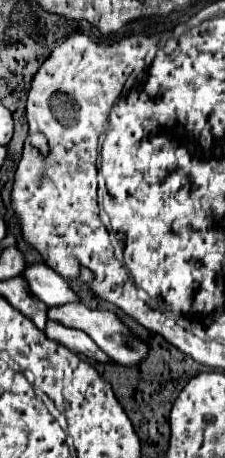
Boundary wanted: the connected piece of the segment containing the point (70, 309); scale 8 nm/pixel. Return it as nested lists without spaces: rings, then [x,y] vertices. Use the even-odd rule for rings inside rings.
[[[71,302],[71,304],[63,304],[63,306],[53,306],[47,308],[47,318],[55,320],[67,328],[79,328],[85,334],[89,334],[93,338],[93,342],[113,360],[117,360],[119,364],[125,366],[133,366],[137,362],[141,362],[147,354],[147,344],[143,340],[139,340],[137,336],[133,336],[123,324],[121,320],[113,314],[113,312],[99,312],[99,310],[89,310],[83,302]]]

